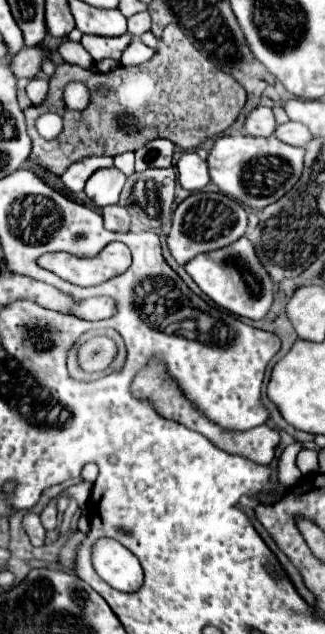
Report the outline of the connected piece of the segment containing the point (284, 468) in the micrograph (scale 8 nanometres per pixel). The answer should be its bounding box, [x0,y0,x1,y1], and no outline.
[277,442,301,486]

